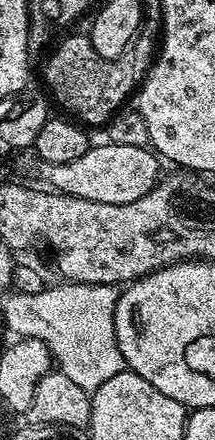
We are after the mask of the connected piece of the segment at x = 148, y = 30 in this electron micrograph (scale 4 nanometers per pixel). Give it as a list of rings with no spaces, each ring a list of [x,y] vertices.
[[[146,18],[141,24],[141,30],[133,38],[133,42],[127,49],[123,49],[123,53],[119,53],[117,59],[99,57],[99,53],[95,53],[91,45],[88,34],[66,34],[48,52],[50,53],[49,60],[45,63],[45,83],[49,86],[48,94],[52,102],[56,106],[58,103],[65,110],[62,112],[66,116],[72,117],[82,125],[100,128],[108,123],[118,111],[126,106],[125,98],[129,94],[130,98],[144,83],[145,76],[149,74],[149,68],[153,66],[155,52],[159,47],[158,35],[162,27],[160,18]]]

